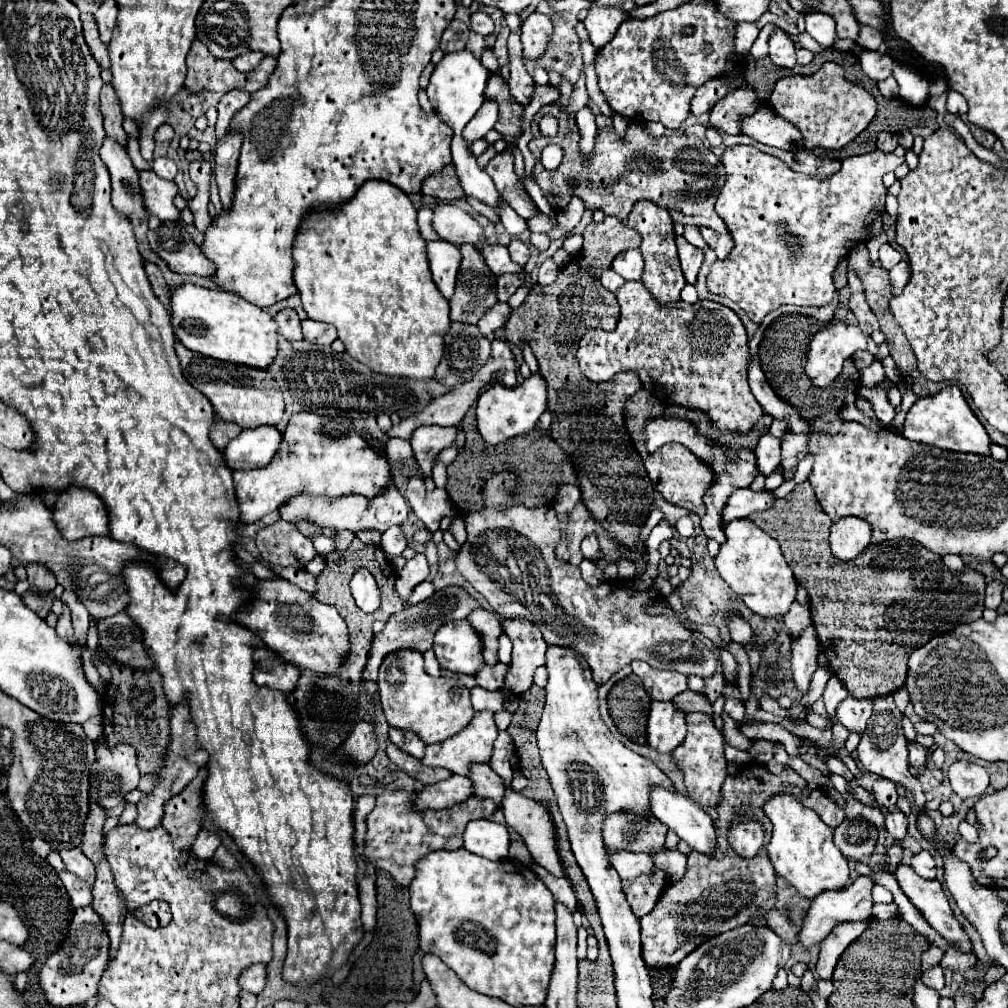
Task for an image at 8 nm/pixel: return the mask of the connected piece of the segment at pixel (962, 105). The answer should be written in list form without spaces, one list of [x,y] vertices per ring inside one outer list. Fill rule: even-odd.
[[[948,90],[948,100],[946,100],[946,110],[952,112],[952,114],[966,114],[968,112],[968,104],[966,104],[966,98],[962,94],[958,94],[956,90]]]

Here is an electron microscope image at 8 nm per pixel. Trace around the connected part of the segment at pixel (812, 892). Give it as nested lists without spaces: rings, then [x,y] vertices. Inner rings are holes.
[[[780,794],[764,804],[764,812],[774,824],[768,856],[778,876],[782,876],[802,898],[812,900],[824,890],[842,890],[848,884],[848,860],[832,842],[832,830],[820,816],[800,804],[792,794]]]

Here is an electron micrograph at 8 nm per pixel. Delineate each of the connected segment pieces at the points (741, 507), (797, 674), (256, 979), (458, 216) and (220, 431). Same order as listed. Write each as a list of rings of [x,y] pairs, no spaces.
[[[750,488],[736,490],[730,496],[726,514],[722,514],[722,518],[724,518],[724,522],[730,522],[734,518],[746,518],[752,512],[768,510],[774,502],[776,502],[776,496],[772,490],[760,490],[760,492],[754,492]]]
[[[814,626],[804,630],[800,638],[792,642],[792,660],[790,660],[792,680],[802,694],[808,694],[812,674],[818,668],[818,662],[816,662],[818,652],[820,652],[820,646],[818,646],[818,636],[816,636]]]
[[[254,964],[254,966],[246,968],[238,978],[240,988],[246,992],[252,992],[252,994],[260,994],[264,988],[264,982],[266,982],[266,966],[264,964]]]
[[[436,206],[432,224],[438,236],[452,244],[460,246],[482,242],[482,226],[474,216],[470,216],[458,206]]]
[[[216,420],[216,424],[212,426],[212,432],[210,432],[210,438],[212,438],[212,444],[222,452],[228,442],[232,438],[236,438],[240,434],[240,428],[230,424],[230,422],[222,422],[222,420]]]

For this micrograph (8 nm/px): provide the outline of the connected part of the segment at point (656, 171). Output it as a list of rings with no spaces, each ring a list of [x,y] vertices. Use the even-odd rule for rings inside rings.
[[[556,104],[542,106],[532,122],[534,140],[528,142],[530,152],[536,158],[532,180],[542,188],[548,204],[554,212],[560,212],[568,206],[570,198],[578,196],[584,200],[586,208],[602,210],[608,216],[616,216],[618,220],[626,220],[634,202],[650,200],[660,208],[666,208],[674,222],[706,226],[716,230],[718,234],[726,232],[726,224],[714,212],[714,202],[726,182],[726,172],[722,162],[704,146],[704,142],[690,134],[676,132],[672,136],[650,136],[644,128],[636,124],[628,124],[628,132],[624,138],[618,138],[614,130],[598,132],[598,142],[594,150],[594,162],[590,162],[590,170],[582,170],[582,158],[578,156],[578,126],[574,118],[566,112],[558,110]],[[544,114],[552,114],[558,120],[556,136],[542,136],[538,122]],[[546,144],[558,144],[564,150],[564,160],[556,170],[546,170],[540,162],[540,152]]]

